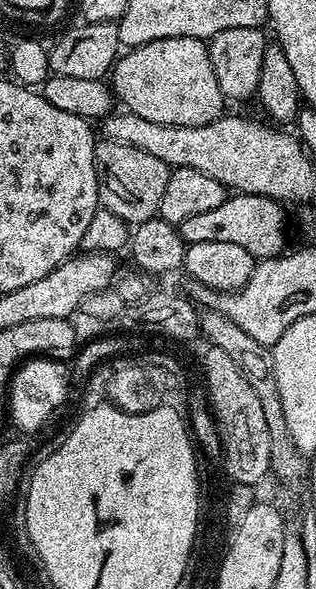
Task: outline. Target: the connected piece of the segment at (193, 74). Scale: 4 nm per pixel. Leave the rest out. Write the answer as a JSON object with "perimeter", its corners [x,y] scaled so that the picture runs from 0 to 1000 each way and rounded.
{"perimeter":[[[544,63],[481,70],[468,76],[415,80],[361,109],[354,153],[383,180],[535,216],[630,216],[703,200],[709,163],[671,124],[661,78],[608,63]]]}

